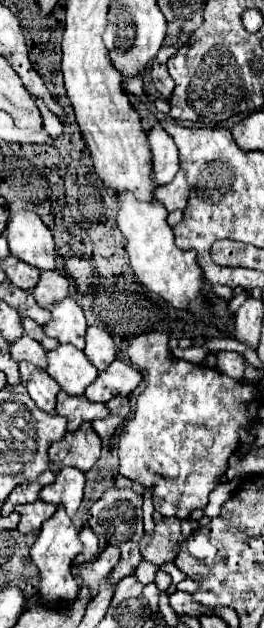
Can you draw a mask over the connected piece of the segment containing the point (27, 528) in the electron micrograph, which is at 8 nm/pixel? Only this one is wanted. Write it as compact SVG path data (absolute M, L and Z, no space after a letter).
M34 501L28 505L18 505L16 511L22 515L22 519L18 523L20 533L40 533L42 523L56 513L56 505L50 505L44 501Z

